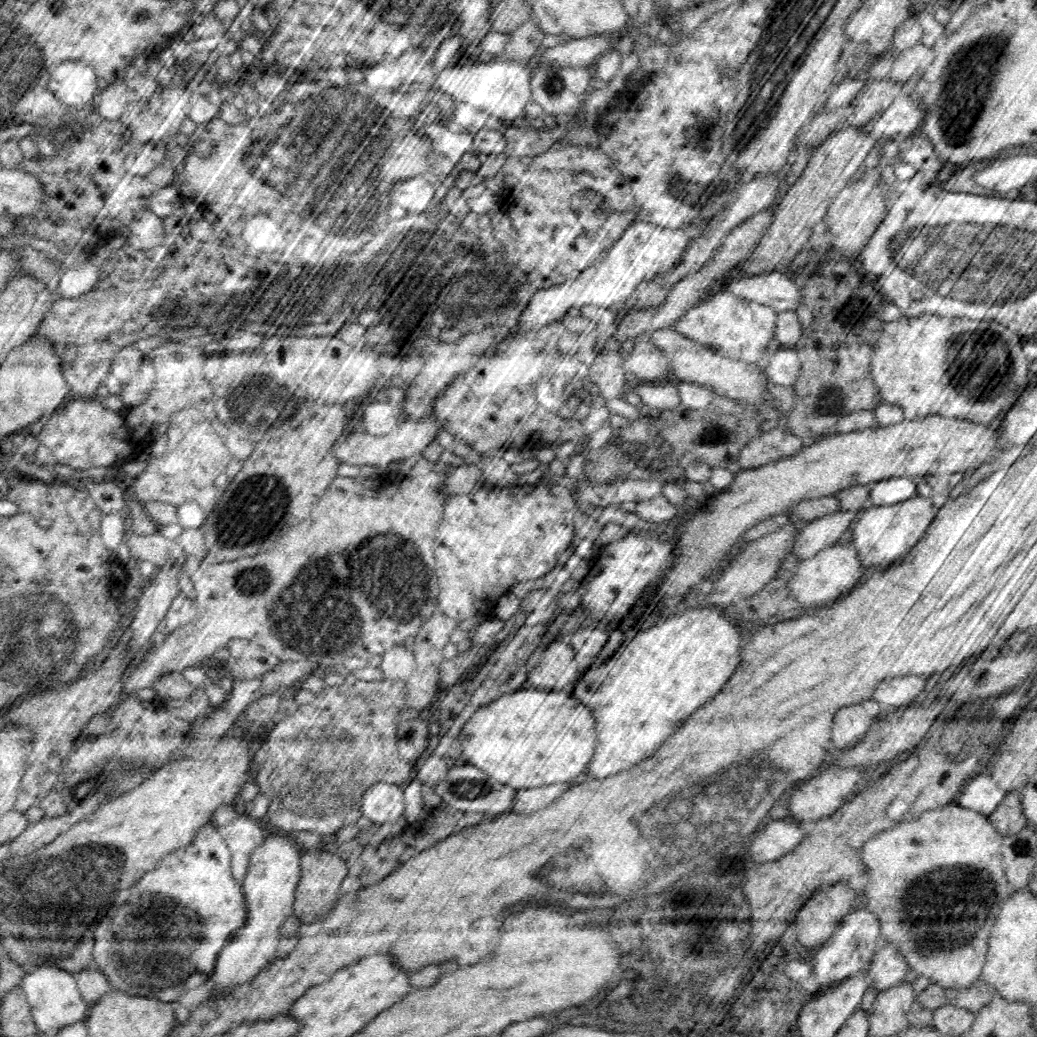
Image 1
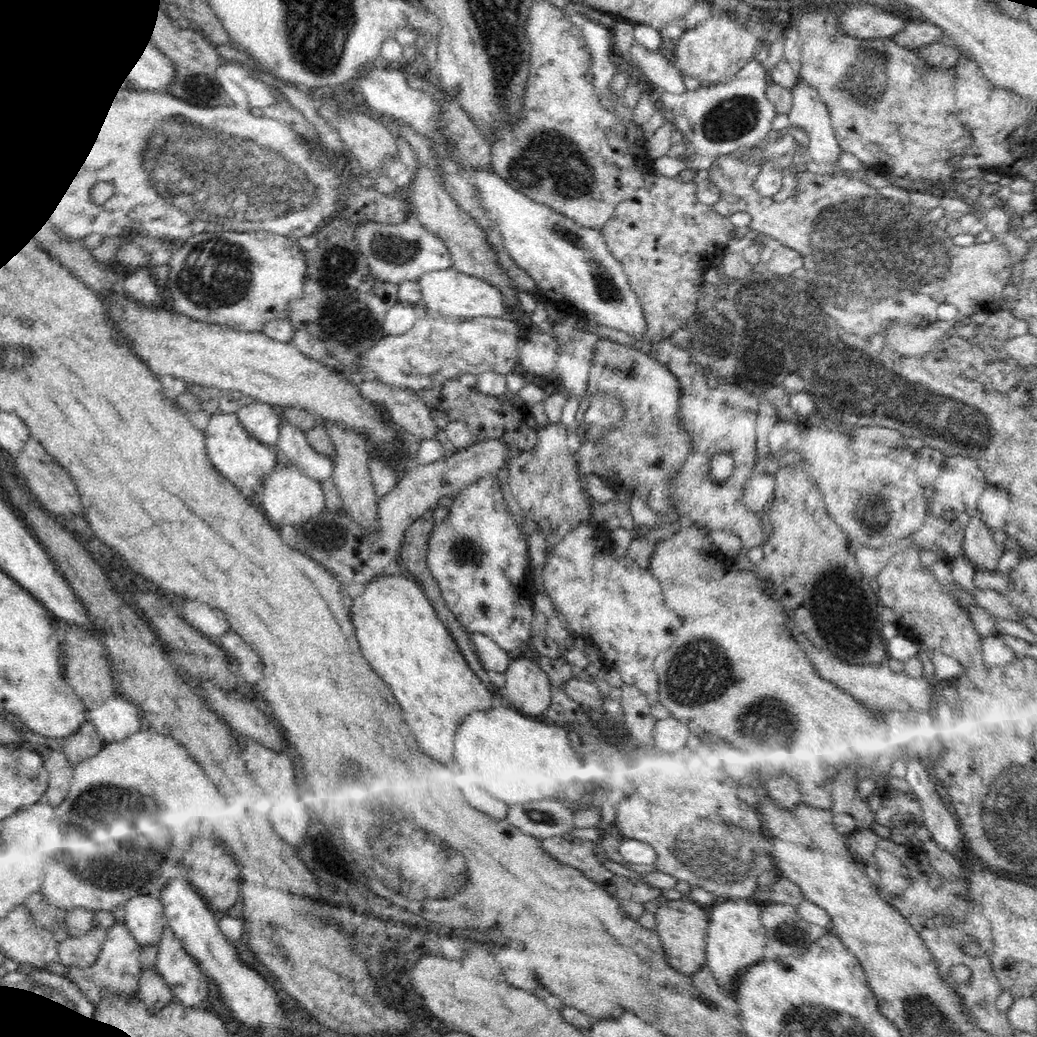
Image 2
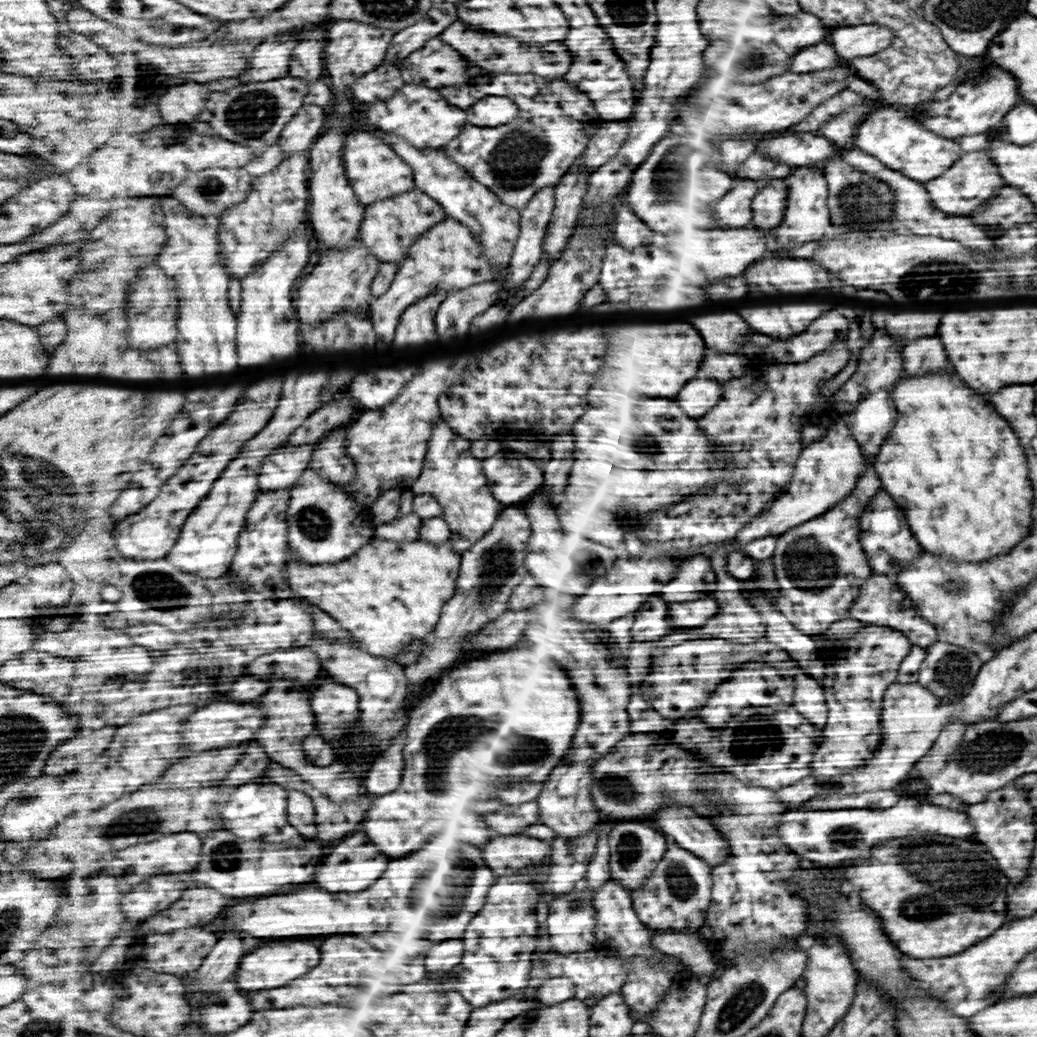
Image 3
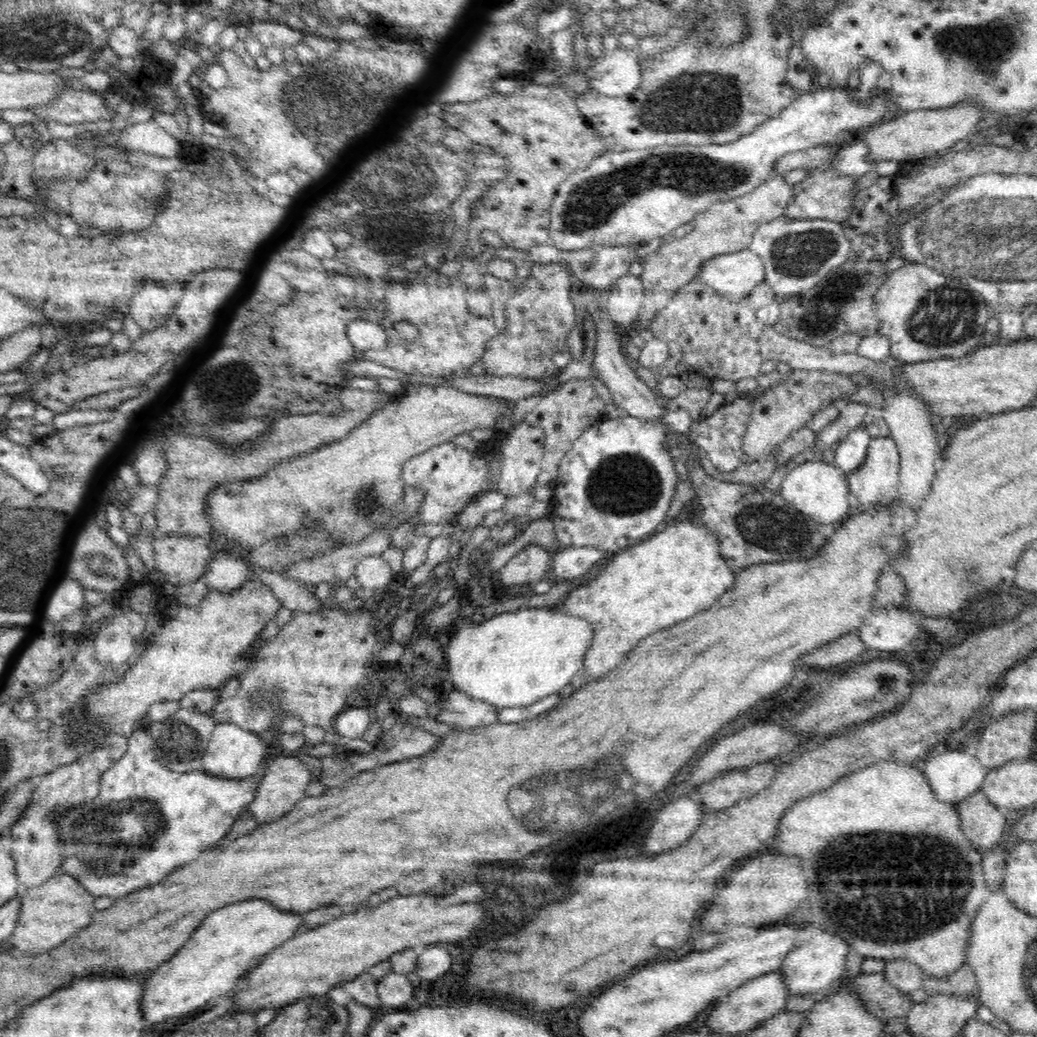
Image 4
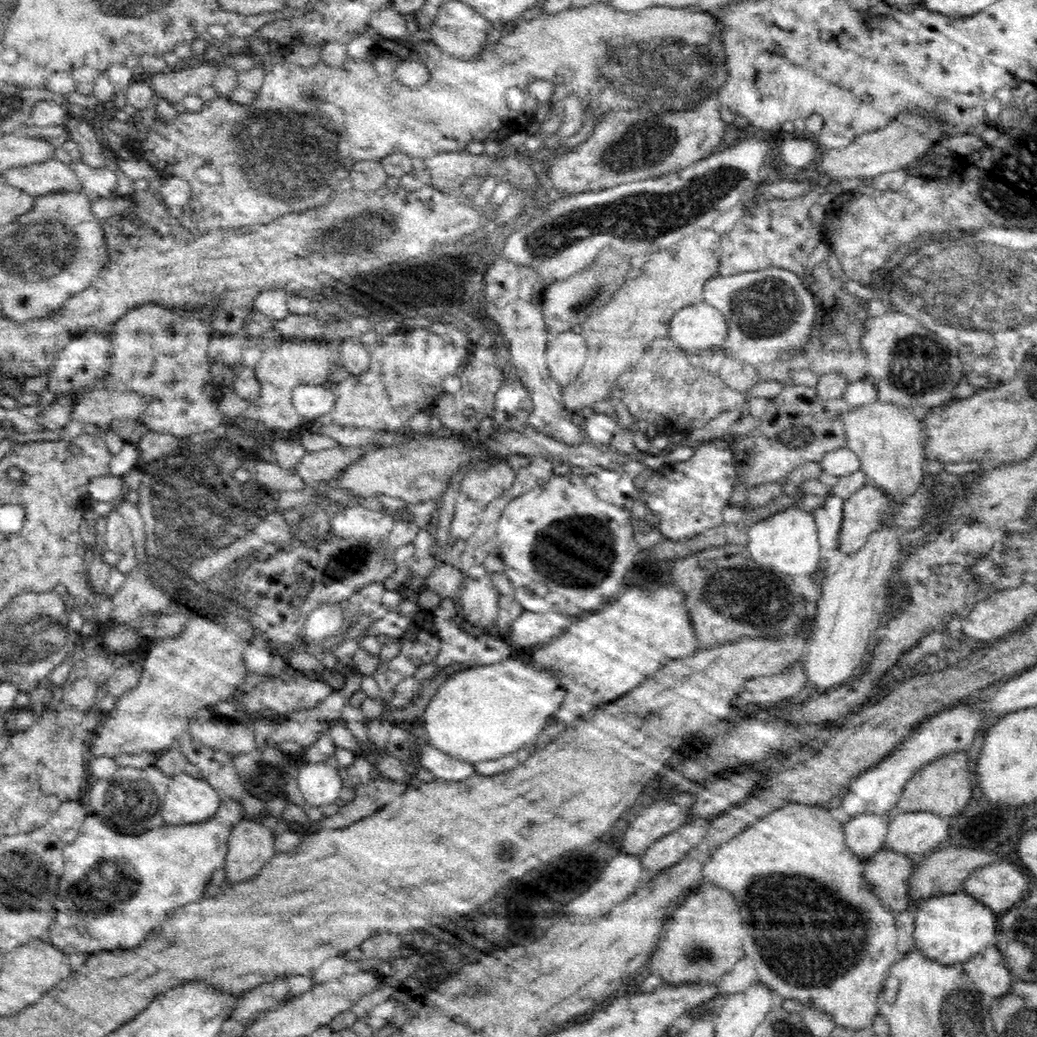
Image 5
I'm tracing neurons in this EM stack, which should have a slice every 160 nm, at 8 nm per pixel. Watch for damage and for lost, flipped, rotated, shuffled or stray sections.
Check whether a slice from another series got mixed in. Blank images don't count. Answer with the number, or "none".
3

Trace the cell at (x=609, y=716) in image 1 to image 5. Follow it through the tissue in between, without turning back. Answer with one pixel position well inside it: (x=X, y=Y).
(x=598, y=657)

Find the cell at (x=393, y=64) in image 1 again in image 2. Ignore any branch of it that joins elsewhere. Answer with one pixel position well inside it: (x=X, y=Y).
(x=807, y=113)

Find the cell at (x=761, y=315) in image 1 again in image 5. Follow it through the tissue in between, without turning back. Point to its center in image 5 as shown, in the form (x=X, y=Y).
(x=700, y=326)

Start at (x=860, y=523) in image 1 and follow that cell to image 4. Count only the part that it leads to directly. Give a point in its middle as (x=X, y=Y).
(x=881, y=472)

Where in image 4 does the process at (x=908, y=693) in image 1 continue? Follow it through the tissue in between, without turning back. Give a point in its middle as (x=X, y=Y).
(x=890, y=629)

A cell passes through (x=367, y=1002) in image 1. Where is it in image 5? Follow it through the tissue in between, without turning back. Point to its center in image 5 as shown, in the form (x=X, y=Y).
(x=189, y=1018)

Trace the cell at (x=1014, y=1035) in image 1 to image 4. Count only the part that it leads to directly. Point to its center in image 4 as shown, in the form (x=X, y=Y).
(x=938, y=1017)

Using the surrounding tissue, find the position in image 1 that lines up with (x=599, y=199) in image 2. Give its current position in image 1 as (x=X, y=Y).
(x=644, y=181)

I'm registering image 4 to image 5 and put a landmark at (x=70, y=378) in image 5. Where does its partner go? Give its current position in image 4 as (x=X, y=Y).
(x=159, y=329)

